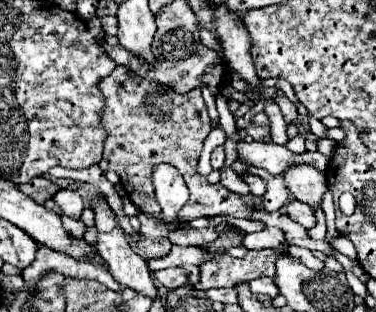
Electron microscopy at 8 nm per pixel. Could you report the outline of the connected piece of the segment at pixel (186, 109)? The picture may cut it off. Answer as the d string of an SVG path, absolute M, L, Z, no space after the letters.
M117 66L109 78L101 80L101 92L105 96L103 126L109 134L105 140L101 170L115 170L121 178L121 184L131 198L131 202L149 216L159 214L159 204L155 200L153 188L153 170L159 164L175 166L189 188L189 202L181 208L183 220L193 218L213 218L213 216L233 216L233 218L251 218L255 206L243 202L235 192L229 192L221 184L209 184L197 172L197 164L203 152L203 142L211 132L211 118L201 96L201 88L187 94L175 92L171 86L159 82L149 82L129 72L125 66Z

